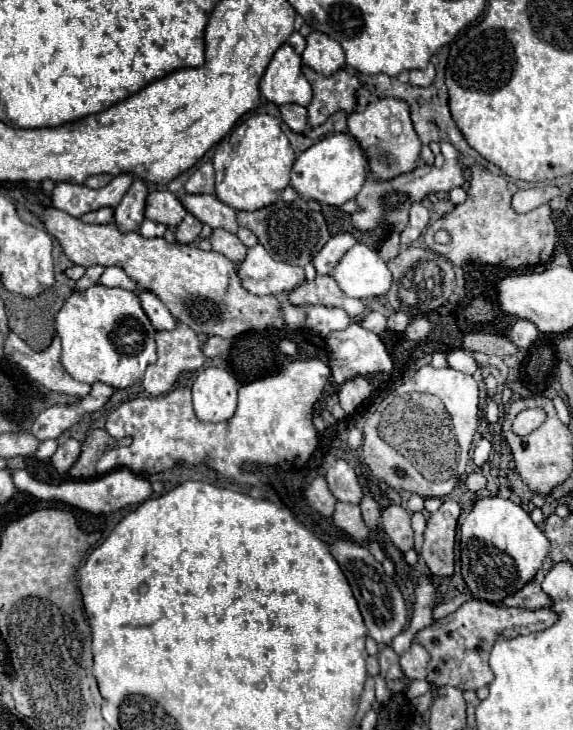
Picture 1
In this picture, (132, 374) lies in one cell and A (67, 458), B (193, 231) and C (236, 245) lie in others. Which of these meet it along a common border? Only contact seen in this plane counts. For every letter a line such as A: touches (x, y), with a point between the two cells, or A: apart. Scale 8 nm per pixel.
A: apart
B: apart
C: apart

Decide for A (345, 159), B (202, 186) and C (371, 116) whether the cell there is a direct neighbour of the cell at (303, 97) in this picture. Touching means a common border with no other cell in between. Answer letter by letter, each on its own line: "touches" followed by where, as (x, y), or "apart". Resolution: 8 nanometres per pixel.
A: apart
B: apart
C: apart

